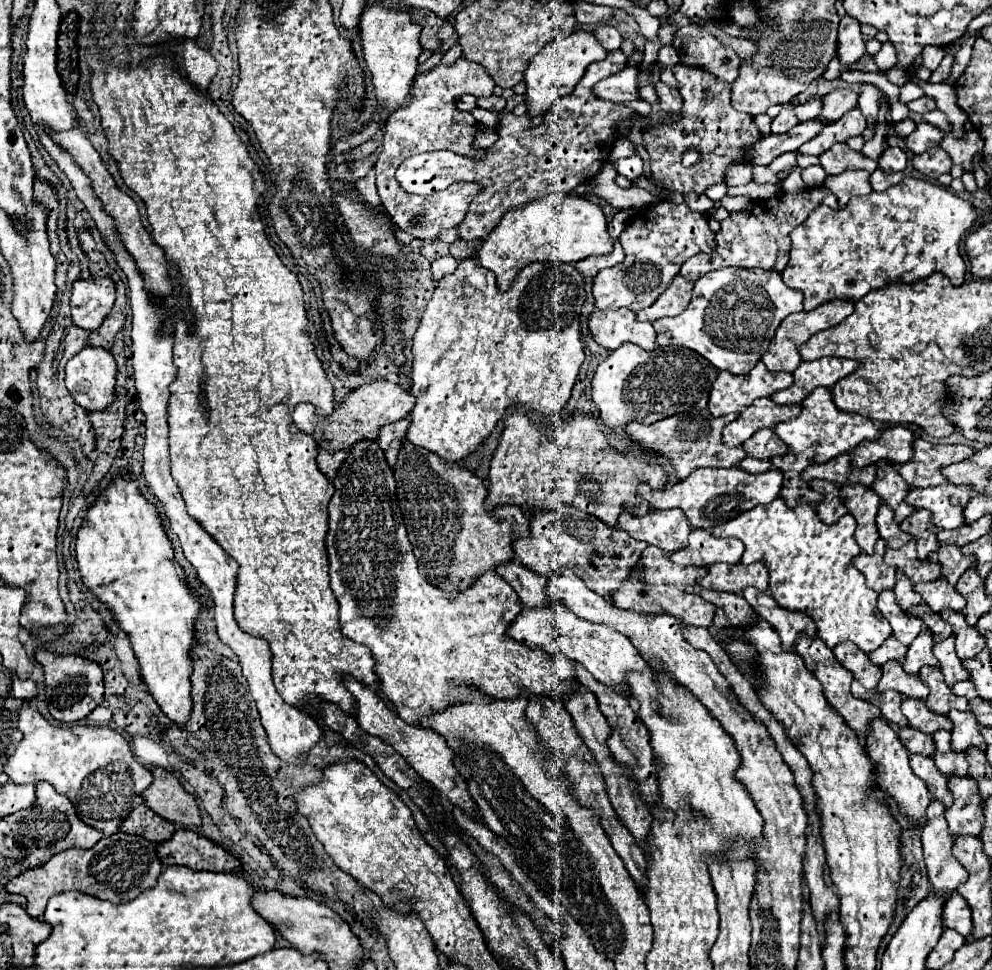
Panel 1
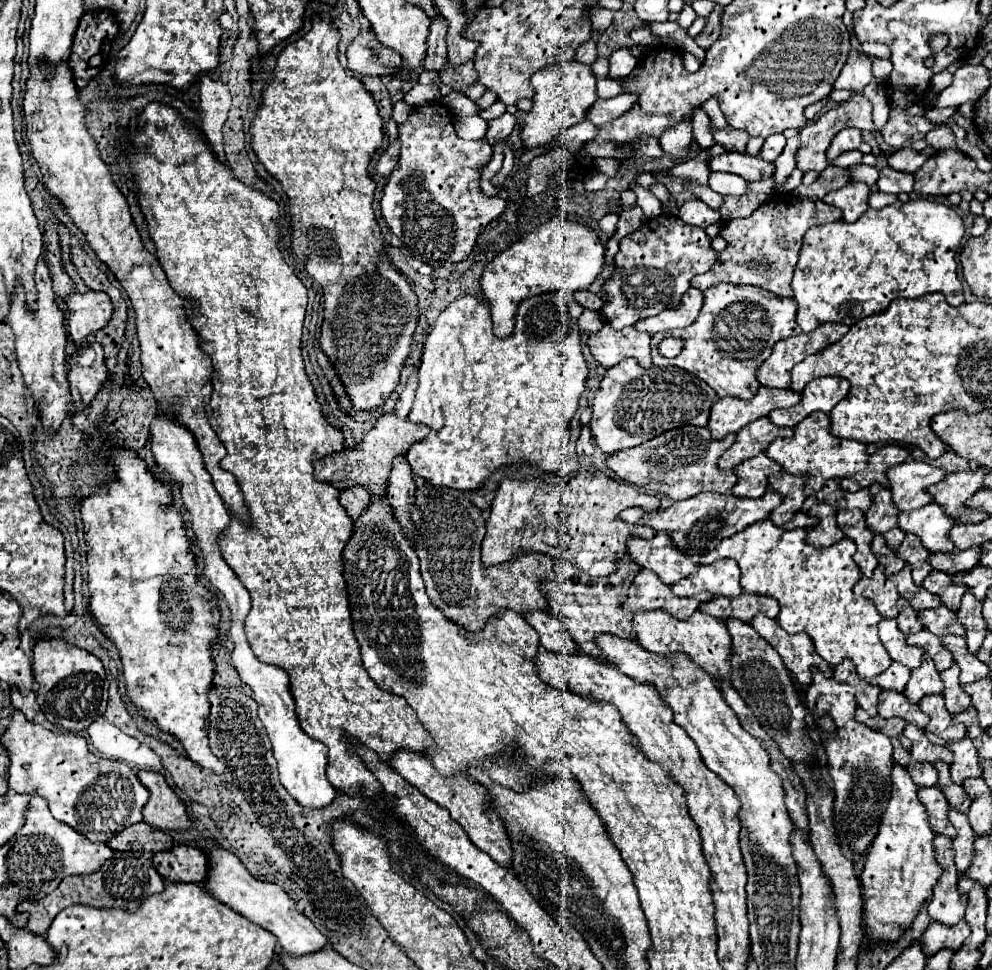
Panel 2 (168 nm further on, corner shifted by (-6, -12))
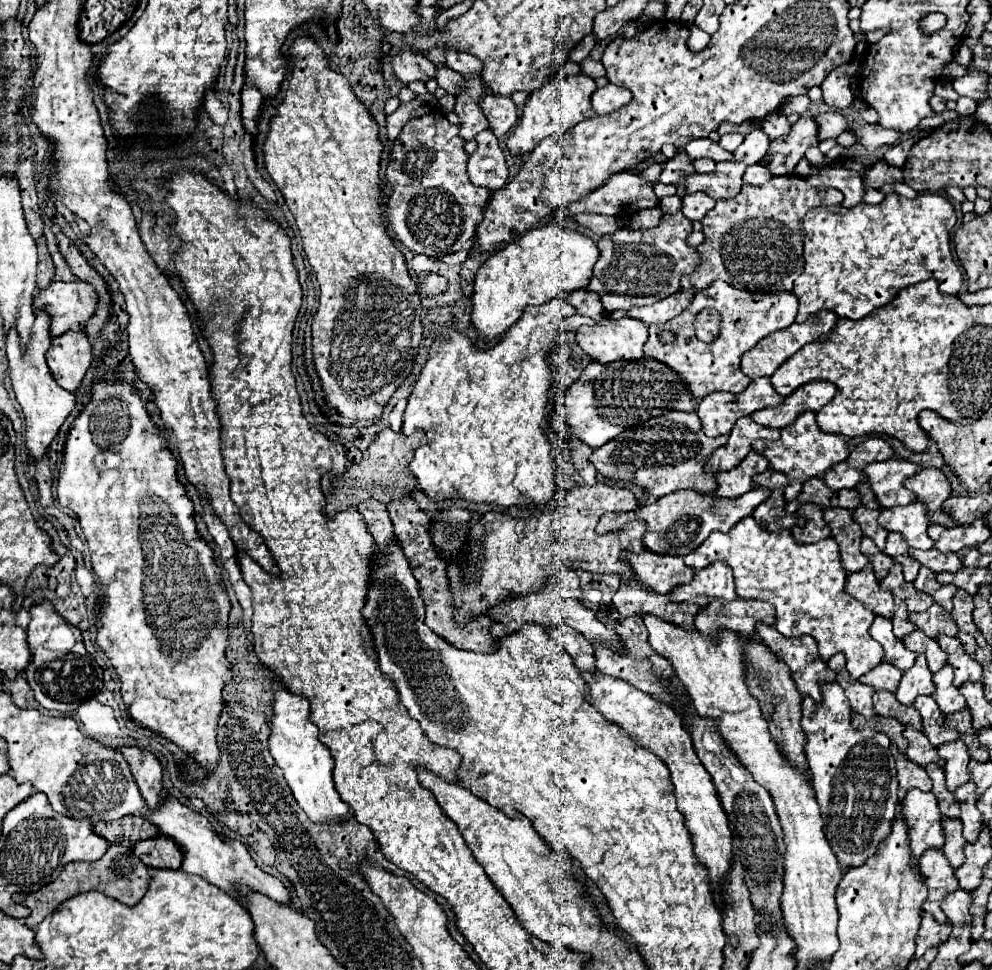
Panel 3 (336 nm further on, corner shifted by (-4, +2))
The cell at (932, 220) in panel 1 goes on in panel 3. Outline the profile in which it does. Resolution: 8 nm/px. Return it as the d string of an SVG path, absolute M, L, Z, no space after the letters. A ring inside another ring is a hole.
M888 194L882 204L860 202L854 208L820 206L804 216L804 272L794 280L794 294L800 300L796 322L802 324L810 314L830 310L840 318L858 320L872 310L888 304L902 288L934 278L942 294L958 294L962 286L962 272L954 264L950 252L950 230L956 224L954 206L938 194L920 194L908 200L898 194Z

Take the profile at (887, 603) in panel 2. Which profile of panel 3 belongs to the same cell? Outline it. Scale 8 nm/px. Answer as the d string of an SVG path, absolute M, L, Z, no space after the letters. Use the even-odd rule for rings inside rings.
M870 564L860 572L848 574L846 592L854 596L858 602L862 602L866 608L870 608L870 612L874 612L876 616L884 616L884 618L894 616L892 594L890 590L880 588L880 582L876 580Z

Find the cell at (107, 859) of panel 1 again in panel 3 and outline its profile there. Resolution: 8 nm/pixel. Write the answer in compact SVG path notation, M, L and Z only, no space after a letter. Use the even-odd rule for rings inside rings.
M112 844L108 848L108 852L100 860L96 860L96 862L70 862L52 884L40 888L34 894L14 894L12 900L30 908L30 916L26 918L26 926L36 930L36 926L48 914L52 914L64 900L68 900L68 898L72 898L72 896L76 896L80 892L96 890L96 892L102 892L102 894L126 904L126 906L138 904L144 898L148 882L150 882L150 874L148 872L150 872L148 866L142 864L142 860L134 856L132 848L122 846L122 844Z

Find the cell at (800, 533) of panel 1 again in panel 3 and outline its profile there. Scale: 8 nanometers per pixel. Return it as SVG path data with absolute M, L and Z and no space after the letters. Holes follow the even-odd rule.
M748 516L726 534L712 532L684 562L692 570L726 562L734 572L736 594L740 598L770 602L776 610L774 628L786 638L812 636L824 662L842 652L846 656L846 670L854 680L882 662L882 646L868 634L874 614L846 594L844 584L848 574L840 566L840 552L834 538L824 538L816 544L796 544L788 530L766 532Z

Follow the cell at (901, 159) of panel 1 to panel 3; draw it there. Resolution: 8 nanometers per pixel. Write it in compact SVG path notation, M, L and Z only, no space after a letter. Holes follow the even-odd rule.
M876 162L866 174L864 174L864 184L868 188L880 190L884 184L894 184L894 182L902 182L902 170L900 168L892 168L886 162Z

